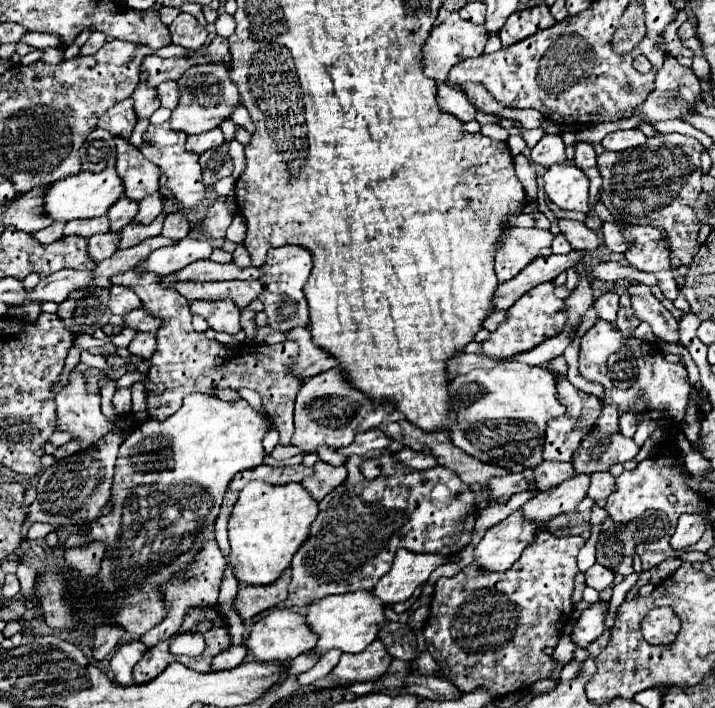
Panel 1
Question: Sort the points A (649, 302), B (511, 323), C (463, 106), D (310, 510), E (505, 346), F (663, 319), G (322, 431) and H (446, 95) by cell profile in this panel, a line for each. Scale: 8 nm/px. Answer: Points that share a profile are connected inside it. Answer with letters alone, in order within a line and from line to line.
A F
B E
C H
D
G

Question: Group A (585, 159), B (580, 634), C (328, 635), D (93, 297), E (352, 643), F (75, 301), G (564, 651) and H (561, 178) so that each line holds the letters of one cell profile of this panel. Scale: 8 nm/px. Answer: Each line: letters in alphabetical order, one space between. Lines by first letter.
A
B
C E
D F
G
H

